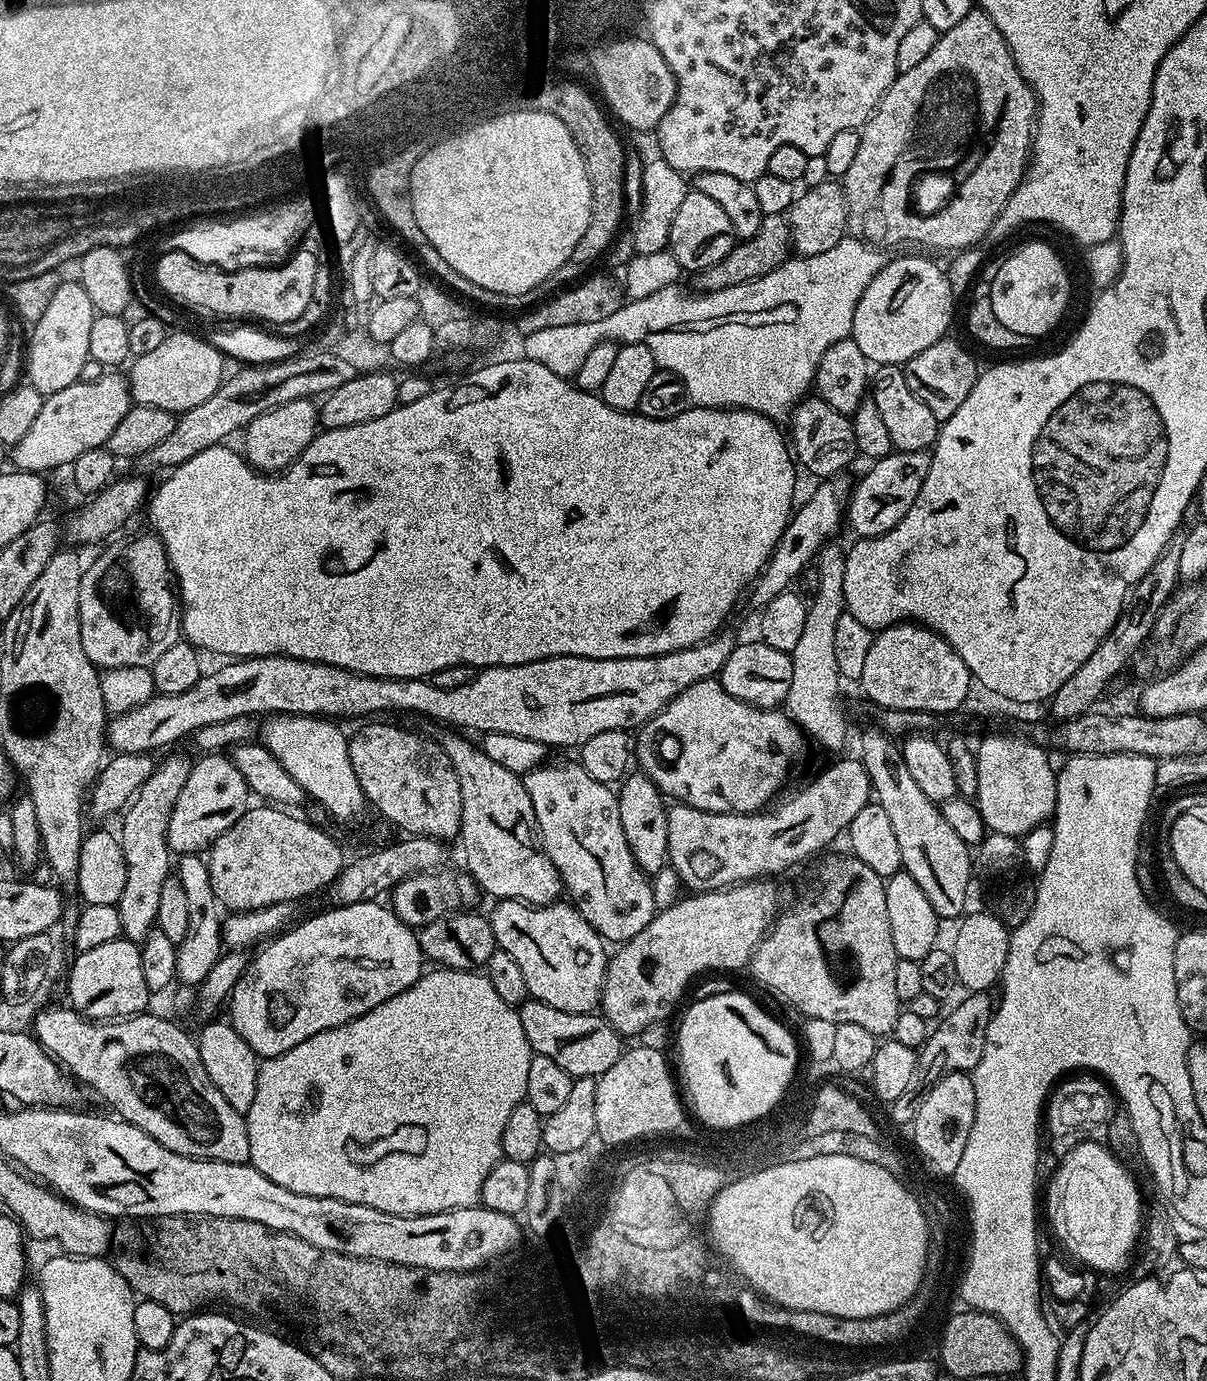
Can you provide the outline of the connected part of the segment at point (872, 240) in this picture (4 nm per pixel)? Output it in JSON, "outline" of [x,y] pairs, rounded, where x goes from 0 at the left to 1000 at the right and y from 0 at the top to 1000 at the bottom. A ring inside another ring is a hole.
{"outline":[[[807,4],[804,7],[804,10],[800,10],[800,13],[797,13],[797,16],[794,16],[794,19],[780,23],[779,29],[774,33],[774,36],[771,36],[769,41],[761,48],[757,48],[755,51],[743,54],[742,59],[736,63],[734,68],[722,80],[722,85],[716,90],[715,93],[712,93],[711,112],[708,114],[704,123],[701,123],[701,126],[698,128],[701,149],[703,150],[703,168],[710,174],[714,174],[717,177],[722,177],[730,181],[737,181],[736,180],[741,179],[742,177],[757,178],[757,172],[756,172],[757,171],[757,159],[774,159],[775,156],[772,152],[784,145],[784,142],[790,138],[790,135],[795,132],[795,129],[799,130],[799,133],[804,130],[804,127],[810,123],[810,120],[820,113],[824,103],[825,103],[825,123],[829,122],[829,127],[825,129],[825,132],[827,132],[825,135],[829,138],[829,142],[833,140],[837,138],[837,135],[840,135],[840,130],[844,130],[842,127],[843,126],[842,120],[847,120],[847,114],[853,114],[855,112],[855,99],[859,80],[858,68],[855,66],[852,58],[847,56],[847,54],[837,39],[837,33],[833,33],[833,28],[827,22],[827,19],[824,19],[820,10],[817,10],[814,6]],[[835,117],[840,117],[840,125],[835,125]]]}

